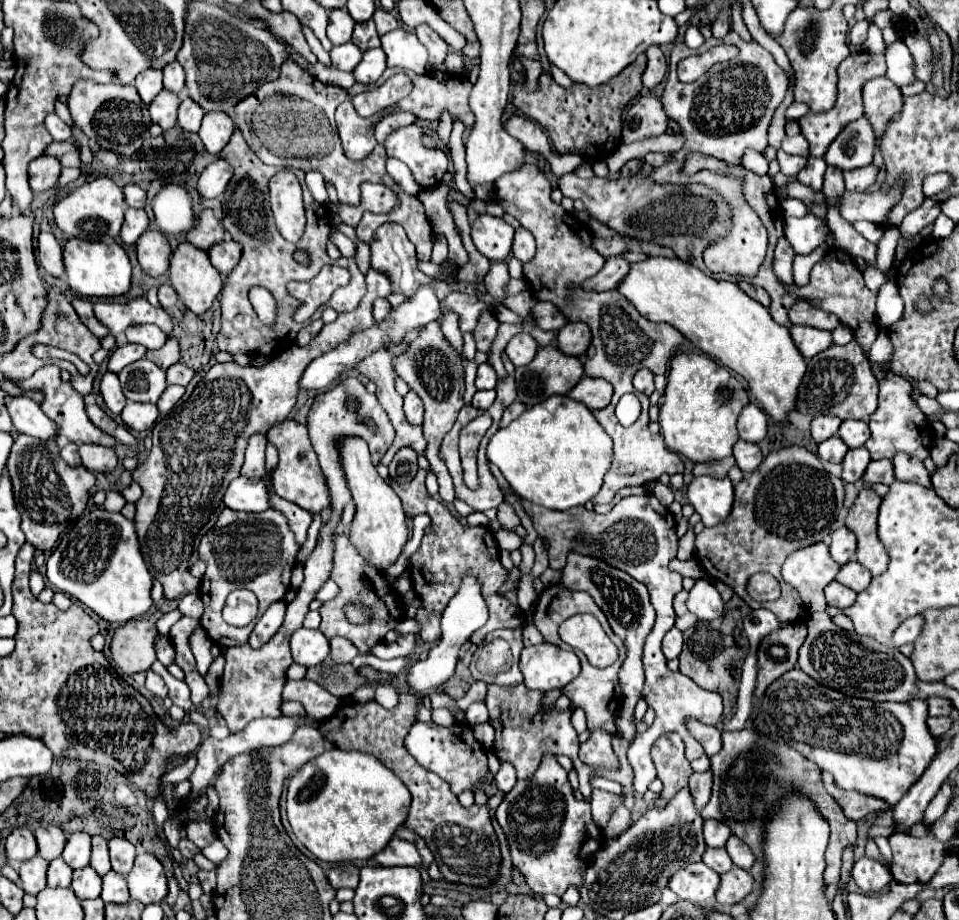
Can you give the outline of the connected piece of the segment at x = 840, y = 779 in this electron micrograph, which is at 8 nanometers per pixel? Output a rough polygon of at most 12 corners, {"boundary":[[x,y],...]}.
{"boundary":[[800,667],[760,715],[838,789],[902,799],[936,755],[926,699],[846,697]]}

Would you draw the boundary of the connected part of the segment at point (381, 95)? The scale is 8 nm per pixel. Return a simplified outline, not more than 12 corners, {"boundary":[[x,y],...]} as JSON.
{"boundary":[[406,73],[390,77],[378,89],[356,95],[361,117],[373,116],[412,91]]}

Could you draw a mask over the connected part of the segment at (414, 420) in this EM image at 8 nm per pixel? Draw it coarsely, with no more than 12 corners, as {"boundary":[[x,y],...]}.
{"boundary":[[412,391],[404,397],[404,417],[422,425],[424,407]]}

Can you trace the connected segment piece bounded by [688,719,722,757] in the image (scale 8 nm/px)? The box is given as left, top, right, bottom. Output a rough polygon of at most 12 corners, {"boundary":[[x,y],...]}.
{"boundary":[[688,721],[690,733],[708,757],[722,749],[720,731],[712,725]]}

